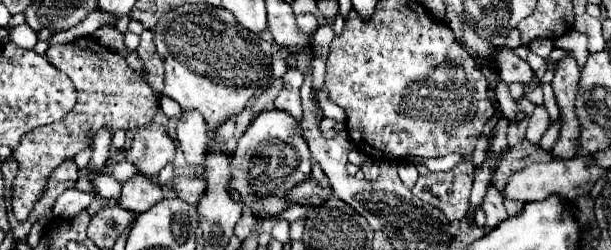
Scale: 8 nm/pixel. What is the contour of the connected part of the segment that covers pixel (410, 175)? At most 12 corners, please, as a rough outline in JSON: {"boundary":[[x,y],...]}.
{"boundary":[[401,163],[399,179],[411,189],[419,177],[411,163]]}

